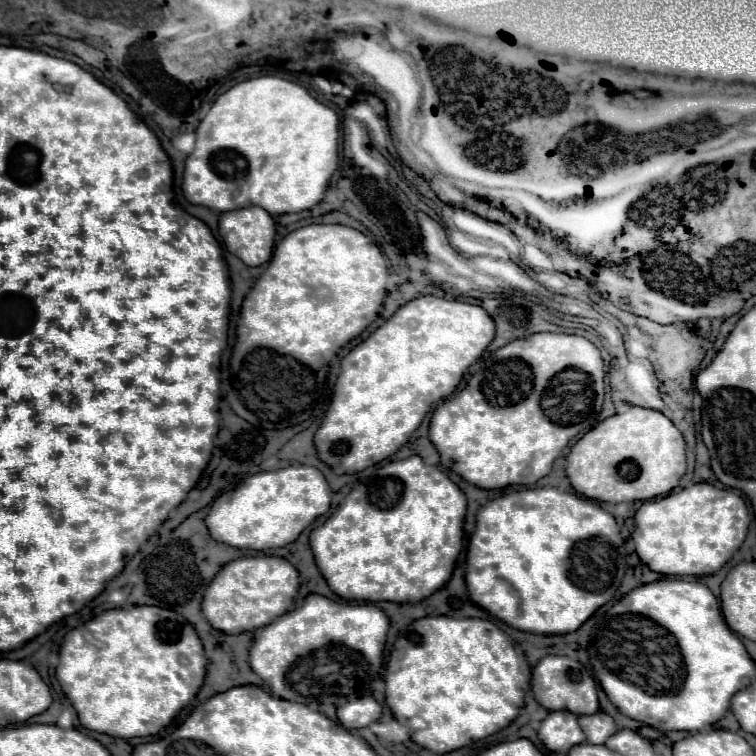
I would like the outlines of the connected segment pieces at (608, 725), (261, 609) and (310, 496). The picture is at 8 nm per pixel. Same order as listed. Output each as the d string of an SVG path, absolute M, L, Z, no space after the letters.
M598 711L594 715L584 715L584 717L578 717L578 723L582 725L582 731L586 733L586 741L590 741L592 745L600 745L604 743L610 735L614 735L618 731L614 719L604 713L604 711Z
M274 555L240 557L226 563L210 581L206 597L202 601L202 613L206 603L206 619L218 631L224 633L254 631L292 609L298 585L300 577L296 567L282 557Z
M292 465L278 471L256 473L240 487L222 493L214 501L206 517L206 525L216 541L238 549L264 551L296 541L298 535L328 509L330 487L324 475L310 465Z

